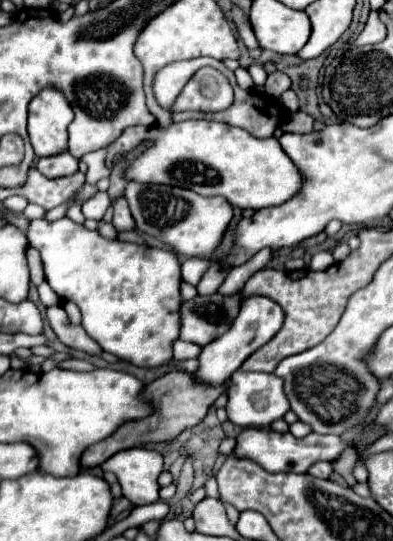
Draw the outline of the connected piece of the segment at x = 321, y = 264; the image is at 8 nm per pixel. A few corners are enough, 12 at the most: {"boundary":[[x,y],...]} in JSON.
{"boundary":[[323,252],[311,258],[311,270],[325,270],[335,264],[331,252]]}

